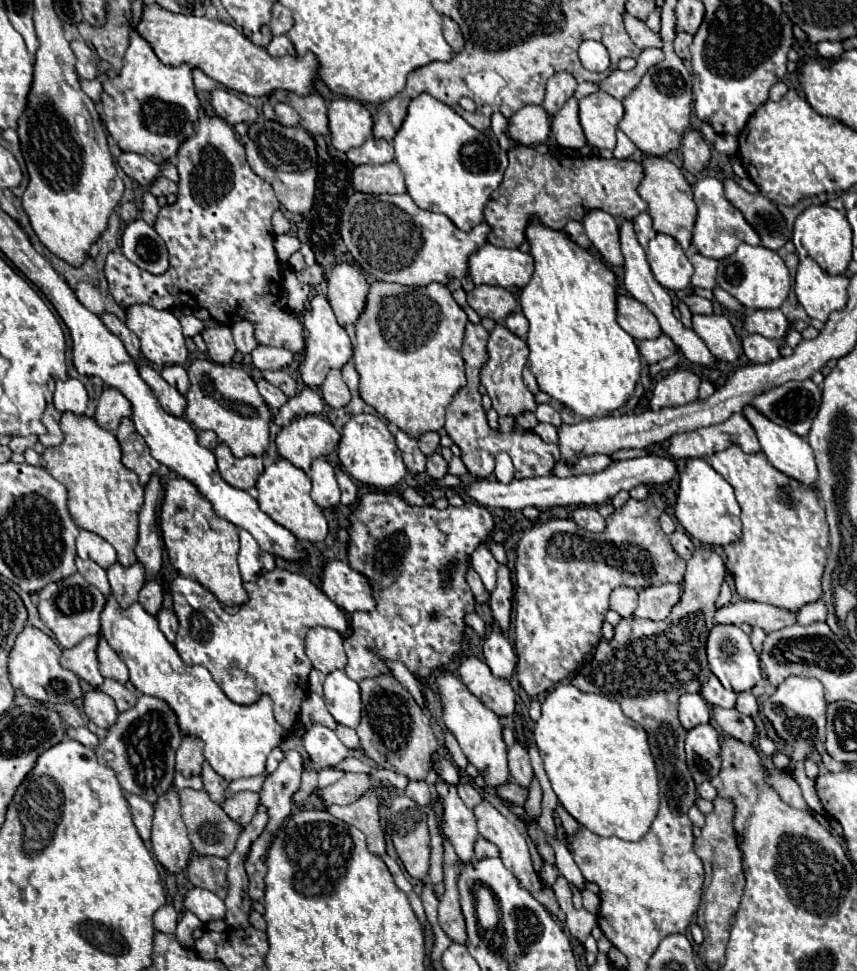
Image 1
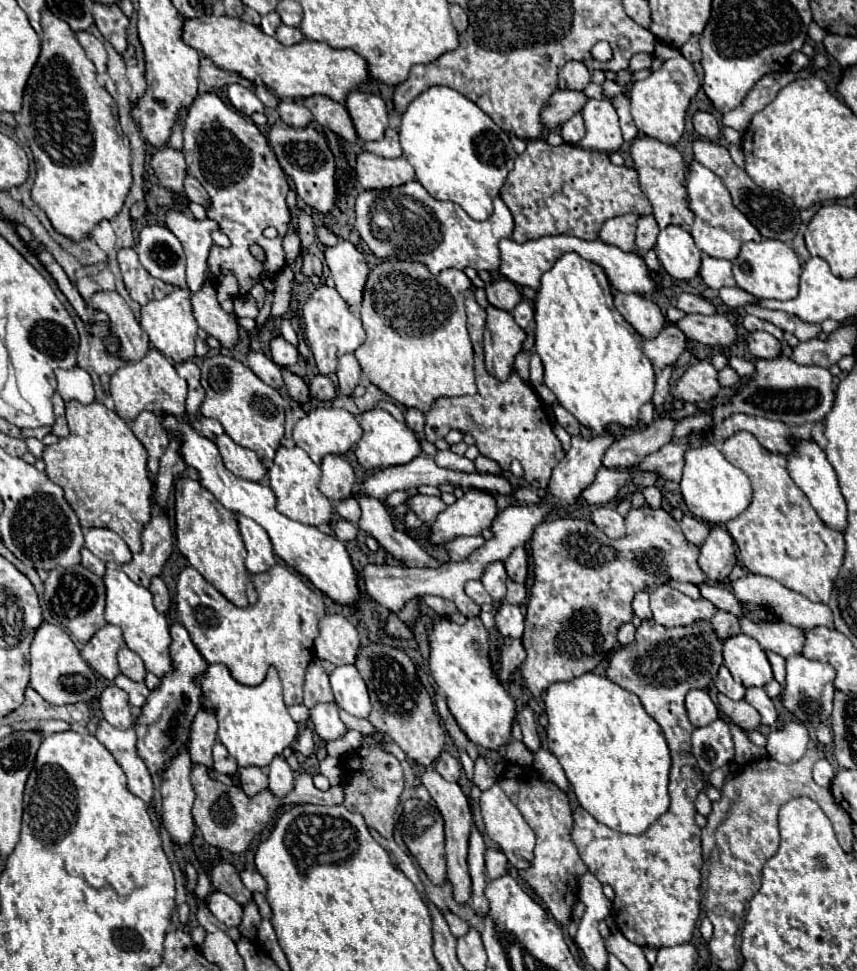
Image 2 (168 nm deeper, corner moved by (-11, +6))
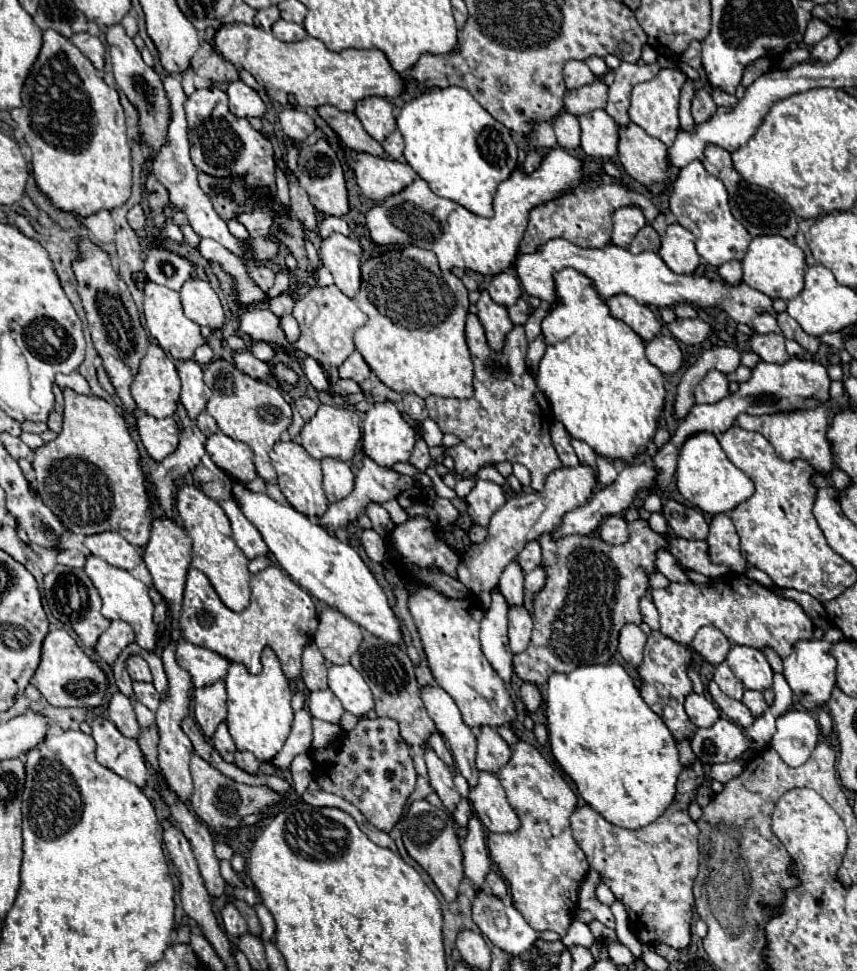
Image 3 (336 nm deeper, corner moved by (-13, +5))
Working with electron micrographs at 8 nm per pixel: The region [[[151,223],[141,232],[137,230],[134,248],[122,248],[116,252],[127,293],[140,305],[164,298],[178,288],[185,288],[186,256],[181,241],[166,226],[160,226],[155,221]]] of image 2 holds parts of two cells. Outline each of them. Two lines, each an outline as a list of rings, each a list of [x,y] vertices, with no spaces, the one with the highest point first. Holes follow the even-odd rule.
[[[151,223],[136,232],[134,249],[140,265],[152,277],[185,288],[186,256],[181,241],[166,226]]]
[[[134,248],[119,249],[116,252],[116,259],[127,293],[134,302],[138,302],[140,305],[164,298],[178,289],[178,286],[148,274],[147,270],[144,270],[144,267],[140,265]]]

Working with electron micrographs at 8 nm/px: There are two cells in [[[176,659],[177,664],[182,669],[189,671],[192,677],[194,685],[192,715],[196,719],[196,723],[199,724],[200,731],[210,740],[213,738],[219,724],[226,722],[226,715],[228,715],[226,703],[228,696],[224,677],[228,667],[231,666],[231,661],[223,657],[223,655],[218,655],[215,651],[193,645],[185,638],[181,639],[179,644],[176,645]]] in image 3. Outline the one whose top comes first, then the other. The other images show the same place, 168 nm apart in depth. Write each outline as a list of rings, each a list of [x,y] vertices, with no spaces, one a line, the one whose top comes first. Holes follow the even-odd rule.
[[[185,638],[176,645],[177,664],[189,671],[194,688],[206,687],[219,679],[224,680],[231,661],[215,651],[198,647]]]
[[[222,679],[206,687],[194,688],[192,715],[208,740],[213,738],[219,724],[226,722],[227,699],[225,682]]]

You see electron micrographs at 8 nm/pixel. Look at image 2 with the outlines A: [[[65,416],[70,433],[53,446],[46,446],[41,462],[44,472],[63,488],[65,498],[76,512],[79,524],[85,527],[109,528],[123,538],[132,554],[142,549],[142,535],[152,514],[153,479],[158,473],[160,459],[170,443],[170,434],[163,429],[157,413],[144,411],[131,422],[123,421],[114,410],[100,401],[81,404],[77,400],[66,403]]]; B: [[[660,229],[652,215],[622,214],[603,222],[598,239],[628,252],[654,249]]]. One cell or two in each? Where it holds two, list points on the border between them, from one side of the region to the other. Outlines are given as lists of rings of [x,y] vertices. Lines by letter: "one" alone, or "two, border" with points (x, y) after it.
A: two, border (129, 422), (132, 433), (146, 450), (146, 466), (149, 477), (152, 480)
B: two, border (638, 216), (635, 224), (634, 239), (637, 251)

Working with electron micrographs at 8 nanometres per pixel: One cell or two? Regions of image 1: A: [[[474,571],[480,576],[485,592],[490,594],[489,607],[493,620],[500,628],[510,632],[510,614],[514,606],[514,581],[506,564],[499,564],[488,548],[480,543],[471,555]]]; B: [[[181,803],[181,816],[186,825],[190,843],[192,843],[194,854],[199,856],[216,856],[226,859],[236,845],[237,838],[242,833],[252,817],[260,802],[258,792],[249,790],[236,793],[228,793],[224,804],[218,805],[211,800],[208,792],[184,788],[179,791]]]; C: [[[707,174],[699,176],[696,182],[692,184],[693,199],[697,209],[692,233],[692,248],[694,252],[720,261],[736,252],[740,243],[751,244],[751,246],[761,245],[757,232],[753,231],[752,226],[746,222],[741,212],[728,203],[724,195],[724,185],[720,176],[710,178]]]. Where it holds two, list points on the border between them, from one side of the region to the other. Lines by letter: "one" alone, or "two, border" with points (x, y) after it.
A: two, border (499, 564), (496, 571), (496, 583), (490, 593)
B: two, border (222, 805), (221, 807), (243, 826)
C: one

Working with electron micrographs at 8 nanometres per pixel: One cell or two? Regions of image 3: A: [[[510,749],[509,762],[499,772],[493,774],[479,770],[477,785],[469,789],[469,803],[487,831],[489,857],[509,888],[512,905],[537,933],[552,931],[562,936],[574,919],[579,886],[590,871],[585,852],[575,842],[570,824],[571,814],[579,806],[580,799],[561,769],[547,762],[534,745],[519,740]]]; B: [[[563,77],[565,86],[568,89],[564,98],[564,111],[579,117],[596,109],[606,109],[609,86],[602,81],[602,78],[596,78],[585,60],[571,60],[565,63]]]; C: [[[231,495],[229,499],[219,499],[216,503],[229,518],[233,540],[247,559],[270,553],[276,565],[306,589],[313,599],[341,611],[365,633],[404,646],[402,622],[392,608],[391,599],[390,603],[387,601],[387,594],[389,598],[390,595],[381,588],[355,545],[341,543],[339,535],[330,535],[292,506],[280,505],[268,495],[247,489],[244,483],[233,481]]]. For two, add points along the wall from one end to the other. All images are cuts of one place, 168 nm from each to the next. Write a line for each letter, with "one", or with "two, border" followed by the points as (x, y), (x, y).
A: two, border (496, 773), (505, 791), (506, 800), (519, 819), (519, 826), (511, 832), (487, 832)
B: two, border (596, 78), (588, 84), (568, 90)
C: two, border (232, 496), (244, 516), (258, 530), (269, 552)

